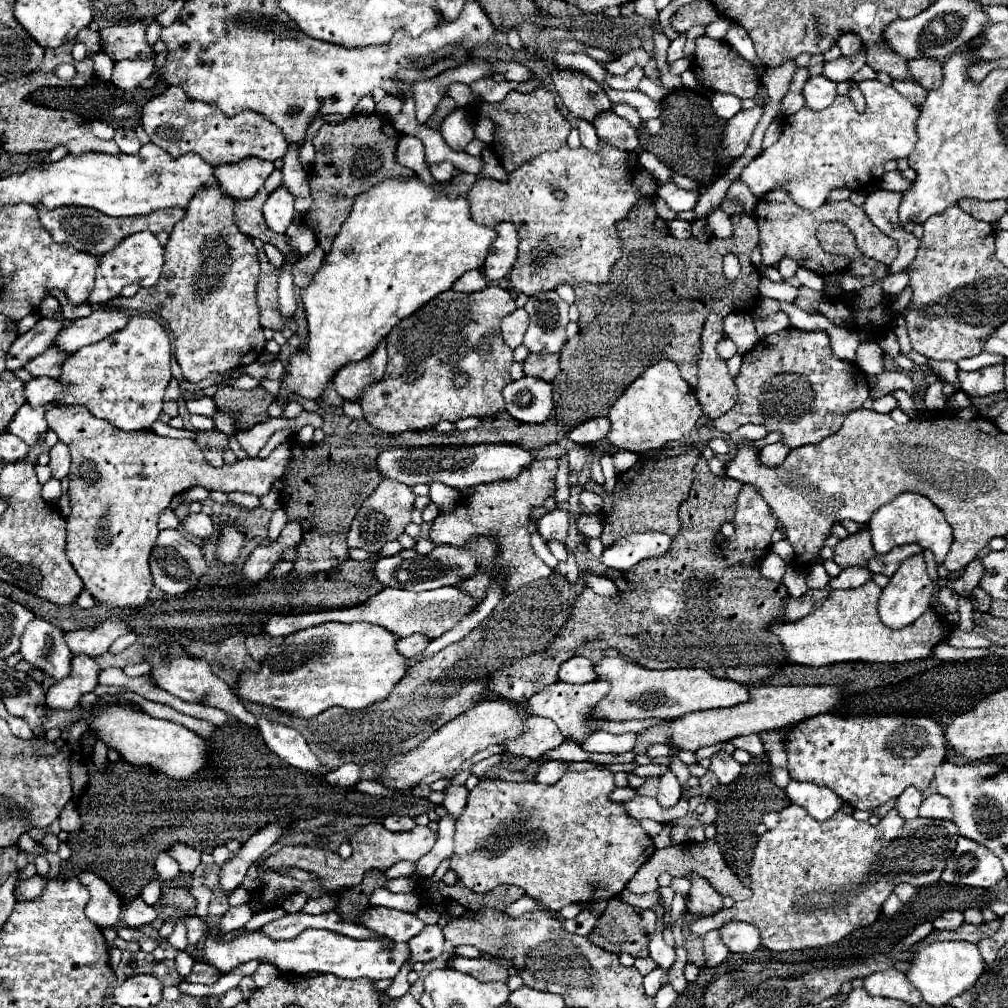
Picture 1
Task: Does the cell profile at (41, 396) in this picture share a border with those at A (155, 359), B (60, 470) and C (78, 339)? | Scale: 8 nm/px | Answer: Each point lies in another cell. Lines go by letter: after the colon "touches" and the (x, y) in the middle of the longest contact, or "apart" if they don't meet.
A: touches (62, 391)
B: apart
C: apart

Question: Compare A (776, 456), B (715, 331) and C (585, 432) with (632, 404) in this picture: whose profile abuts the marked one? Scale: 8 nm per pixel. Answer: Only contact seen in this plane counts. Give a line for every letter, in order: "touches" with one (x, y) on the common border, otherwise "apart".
A: apart
B: touches (698, 402)
C: touches (609, 430)

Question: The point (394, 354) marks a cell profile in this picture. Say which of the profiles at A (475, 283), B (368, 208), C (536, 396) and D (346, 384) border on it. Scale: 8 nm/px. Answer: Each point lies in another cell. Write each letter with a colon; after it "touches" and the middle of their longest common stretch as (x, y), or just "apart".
A: touches (471, 292)
B: touches (416, 311)
C: touches (502, 395)
D: touches (383, 374)

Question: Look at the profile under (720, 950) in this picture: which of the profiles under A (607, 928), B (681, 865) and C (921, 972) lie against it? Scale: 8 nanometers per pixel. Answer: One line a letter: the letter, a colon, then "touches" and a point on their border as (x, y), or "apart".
A: apart
B: apart
C: apart

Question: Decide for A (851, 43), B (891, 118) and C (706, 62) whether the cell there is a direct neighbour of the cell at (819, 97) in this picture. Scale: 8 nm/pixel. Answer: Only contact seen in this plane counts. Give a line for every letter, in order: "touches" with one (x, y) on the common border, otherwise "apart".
A: apart
B: touches (823, 108)
C: apart

